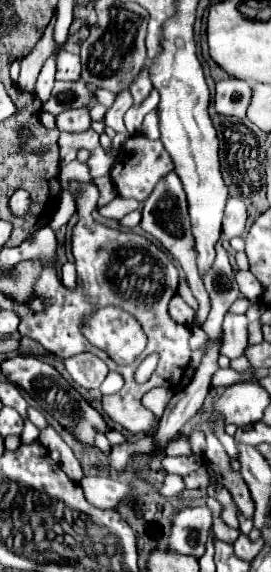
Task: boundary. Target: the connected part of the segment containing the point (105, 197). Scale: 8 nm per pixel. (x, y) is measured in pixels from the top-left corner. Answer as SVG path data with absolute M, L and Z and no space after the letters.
M100 177L100 179L94 179L94 183L100 189L100 199L98 199L98 209L100 209L100 207L108 205L116 197L116 187L114 187L112 177Z

